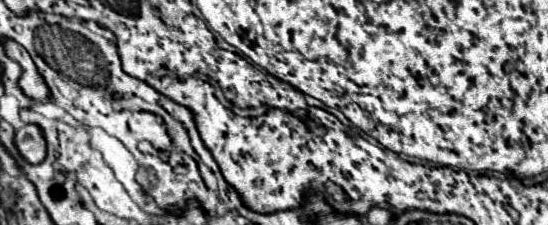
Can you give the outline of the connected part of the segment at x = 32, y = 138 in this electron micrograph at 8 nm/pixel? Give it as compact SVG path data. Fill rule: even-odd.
M24 125L16 131L16 145L22 157L36 165L46 159L46 139L38 125Z

